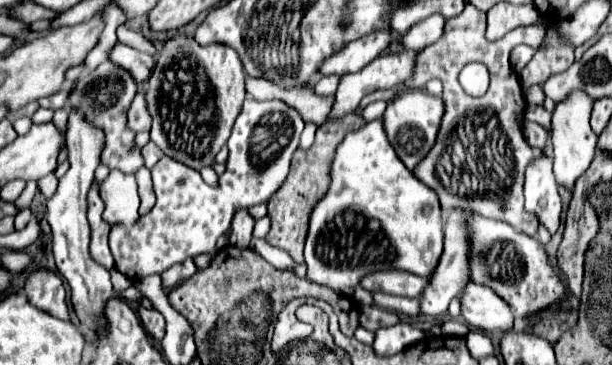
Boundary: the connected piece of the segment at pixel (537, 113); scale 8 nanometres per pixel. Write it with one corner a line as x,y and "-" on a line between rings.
529,105
525,109
525,119
537,121
537,123
541,123
546,129
550,130
551,113
545,111
545,107
541,107
541,105

